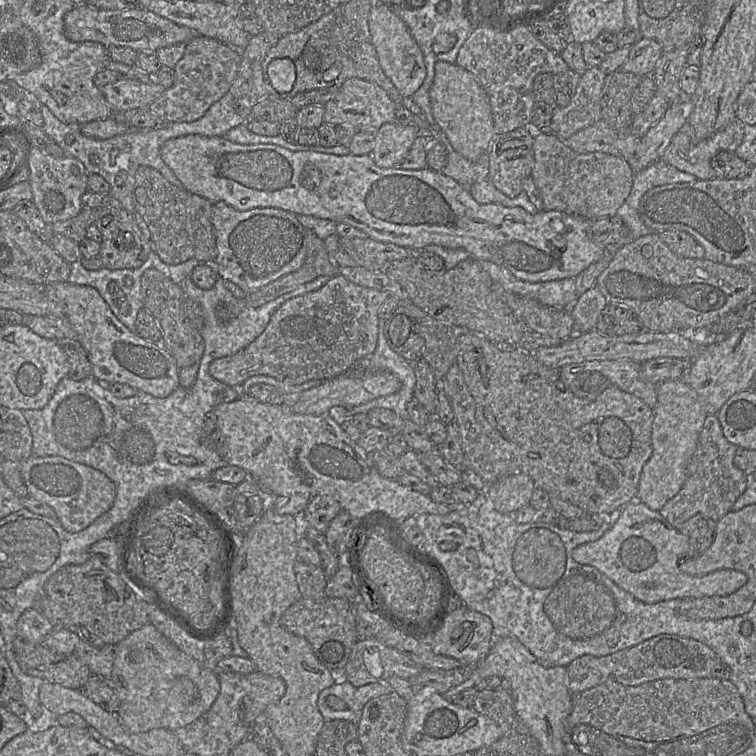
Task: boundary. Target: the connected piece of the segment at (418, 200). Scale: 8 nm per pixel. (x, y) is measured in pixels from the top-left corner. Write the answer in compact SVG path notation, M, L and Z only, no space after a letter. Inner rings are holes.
M190 134L167 140L161 158L184 188L212 203L224 201L236 210L274 207L296 215L311 215L349 224L368 237L397 246L419 250L428 245L462 248L470 257L490 261L528 282L575 278L604 252L588 237L594 220L557 210L530 214L521 207L480 204L456 180L428 167L419 170L380 168L371 155L334 155L320 152L292 151L276 144L237 144L224 137Z

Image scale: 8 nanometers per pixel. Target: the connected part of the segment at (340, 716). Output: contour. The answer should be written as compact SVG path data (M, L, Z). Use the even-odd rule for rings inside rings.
M349 681L341 684L334 683L320 692L317 707L324 721L345 720L358 725L363 707L370 699L393 691L393 688L384 682L370 683L360 687L353 686ZM331 695L342 699L347 704L347 709L334 711L329 708L326 704L326 698Z

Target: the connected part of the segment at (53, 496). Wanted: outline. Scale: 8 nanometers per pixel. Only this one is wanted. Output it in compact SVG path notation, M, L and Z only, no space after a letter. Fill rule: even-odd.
M31 455L21 467L21 475L30 497L50 505L65 530L84 530L106 513L116 497L116 485L101 471L59 456Z

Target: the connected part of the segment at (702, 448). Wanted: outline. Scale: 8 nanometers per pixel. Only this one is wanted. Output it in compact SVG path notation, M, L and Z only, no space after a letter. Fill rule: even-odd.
M708 414L699 434L697 448L688 464L684 485L678 494L659 510L660 515L671 526L679 528L695 515L717 522L732 511L734 503L746 490L751 478L734 464L737 448L724 437L716 414Z

